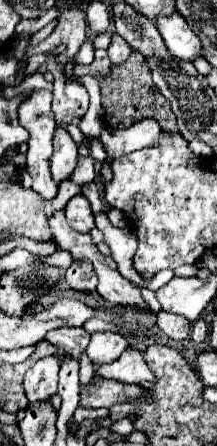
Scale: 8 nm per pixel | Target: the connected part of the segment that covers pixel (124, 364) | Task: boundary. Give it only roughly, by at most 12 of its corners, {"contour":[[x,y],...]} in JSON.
{"contour":[[128,348],[116,362],[94,366],[126,384],[156,382],[142,352]]}

